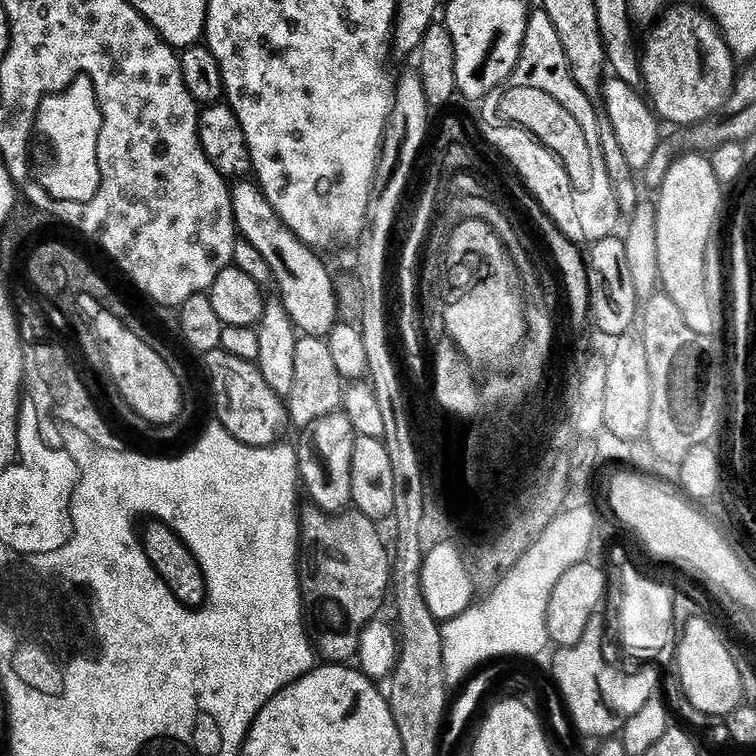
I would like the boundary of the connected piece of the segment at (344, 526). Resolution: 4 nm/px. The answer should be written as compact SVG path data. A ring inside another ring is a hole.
M308 506L299 513L299 539L308 556L306 580L329 600L320 612L324 624L336 624L340 632L315 632L310 639L319 655L328 662L348 662L357 655L360 631L377 615L380 603L389 591L393 561L384 549L384 540L376 529L377 521L355 510L341 514Z

